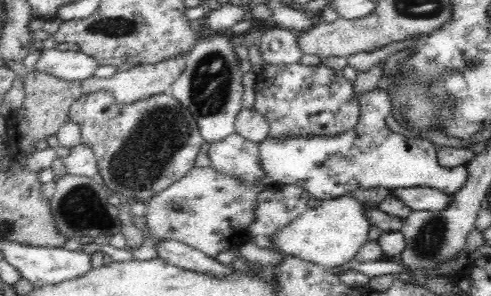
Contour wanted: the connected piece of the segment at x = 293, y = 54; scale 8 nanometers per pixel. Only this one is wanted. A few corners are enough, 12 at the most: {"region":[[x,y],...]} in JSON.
{"region":[[266,31],[260,52],[266,65],[298,63],[297,32]]}

